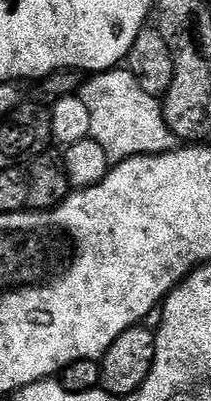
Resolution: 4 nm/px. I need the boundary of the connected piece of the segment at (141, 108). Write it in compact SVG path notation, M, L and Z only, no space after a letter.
M128 69L99 71L80 90L80 98L88 105L92 117L90 138L95 139L112 161L121 161L141 155L162 155L179 146L179 139L164 121L161 102L140 89L140 81Z

